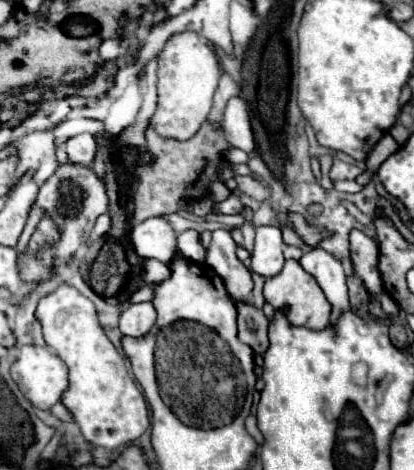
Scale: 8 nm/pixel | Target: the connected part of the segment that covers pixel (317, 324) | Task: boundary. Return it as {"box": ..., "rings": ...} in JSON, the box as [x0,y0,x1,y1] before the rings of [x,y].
{"box":[263,260,331,330],"rings":[[[287,260],[283,270],[277,276],[267,278],[265,286],[263,286],[263,294],[265,294],[265,300],[275,310],[287,306],[289,308],[289,322],[295,326],[307,326],[311,330],[323,330],[325,326],[329,326],[331,304],[325,298],[317,280],[313,276],[309,276],[309,272],[305,272],[297,260]]]}

